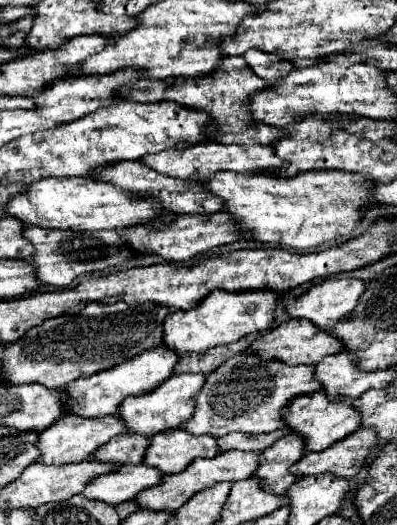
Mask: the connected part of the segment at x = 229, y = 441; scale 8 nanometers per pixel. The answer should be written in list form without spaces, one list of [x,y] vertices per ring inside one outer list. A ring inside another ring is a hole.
[[[289,427],[277,429],[273,433],[265,433],[265,435],[249,435],[249,433],[229,433],[225,437],[219,439],[219,447],[221,451],[265,451],[267,447],[271,447],[277,439],[285,437],[287,433],[291,433]]]

